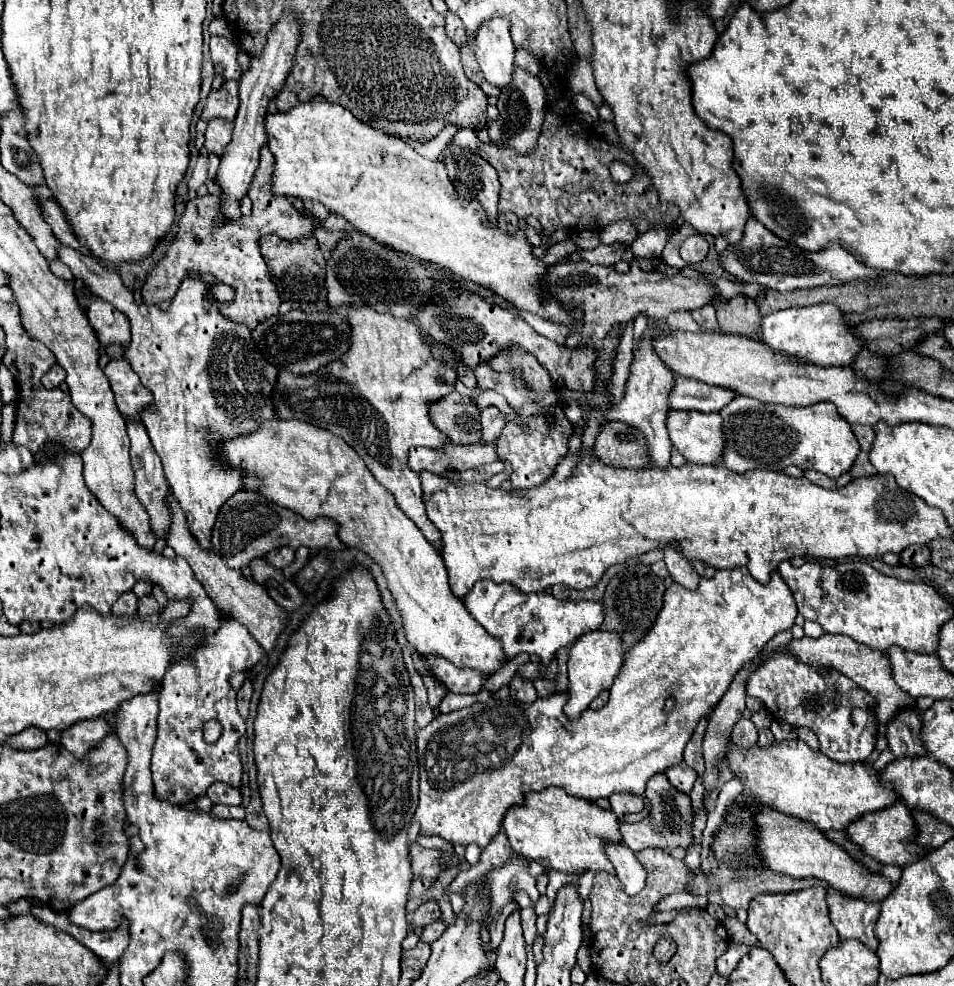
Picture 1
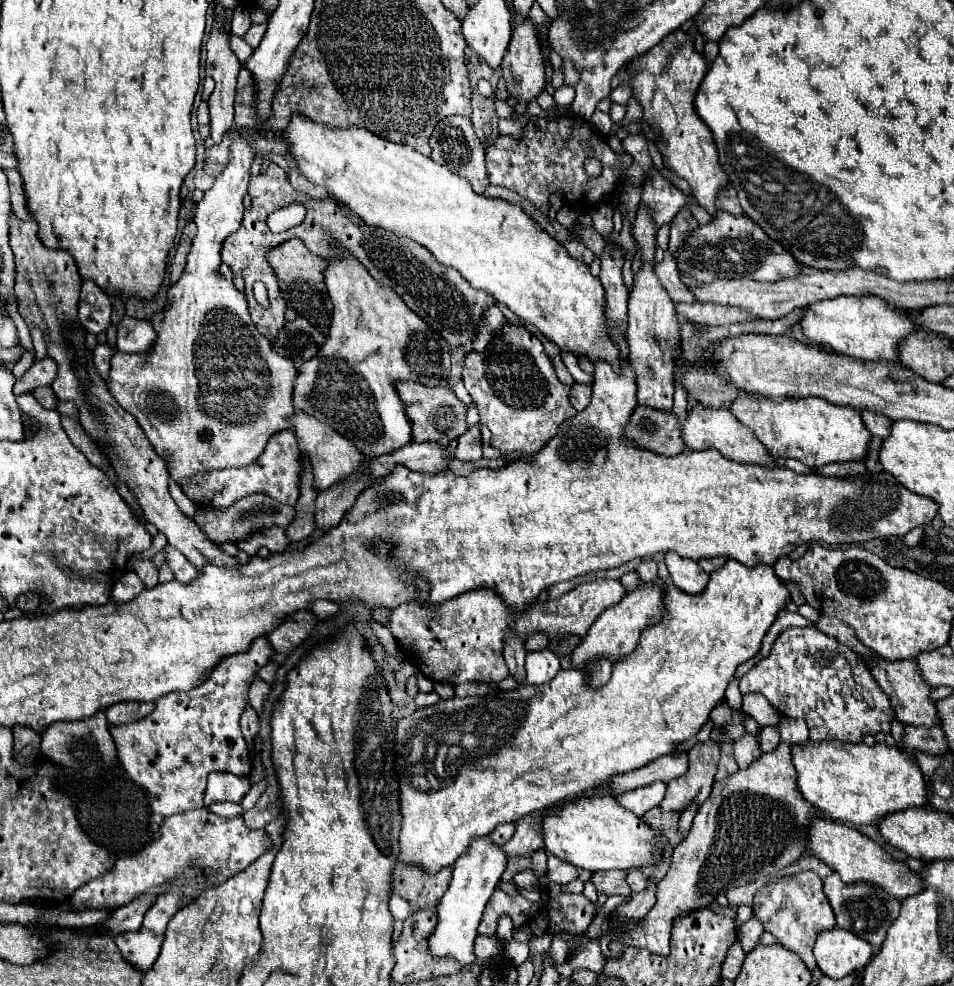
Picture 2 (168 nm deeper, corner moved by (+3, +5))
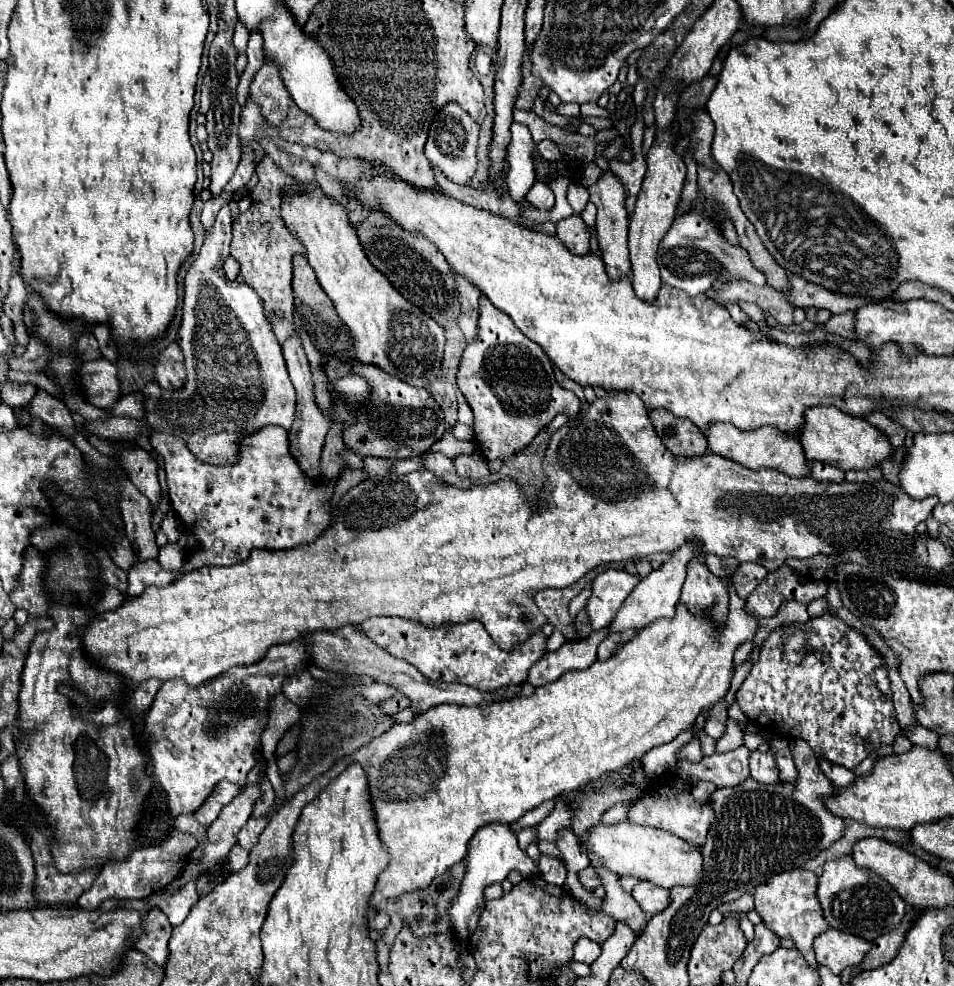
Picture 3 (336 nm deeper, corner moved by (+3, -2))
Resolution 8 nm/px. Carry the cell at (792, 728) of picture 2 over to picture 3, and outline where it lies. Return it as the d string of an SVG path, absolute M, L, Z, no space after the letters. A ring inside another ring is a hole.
M822 761L820 767L822 767L822 771L826 773L826 777L832 779L832 783L834 783L836 787L842 787L842 789L850 787L850 785L854 783L854 779L856 779L854 771L848 771L848 769L840 767L840 765L832 765L832 763L828 763L828 761Z

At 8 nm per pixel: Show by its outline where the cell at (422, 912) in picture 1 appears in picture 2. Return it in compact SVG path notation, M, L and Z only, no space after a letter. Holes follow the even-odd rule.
M392 894L390 896L390 912L392 912L392 916L394 916L394 920L408 920L408 916L412 916L414 912L418 912L420 908L414 908L408 900L404 900L402 896L396 896L396 894Z

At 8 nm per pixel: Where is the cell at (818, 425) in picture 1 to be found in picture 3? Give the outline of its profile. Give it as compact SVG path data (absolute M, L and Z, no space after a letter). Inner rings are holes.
M812 407L812 409L806 409L804 419L806 423L798 439L804 447L806 457L812 461L830 463L842 471L848 471L848 469L860 471L860 469L878 467L880 463L892 459L894 455L894 447L890 439L880 429L870 425L864 417L842 413L836 407Z

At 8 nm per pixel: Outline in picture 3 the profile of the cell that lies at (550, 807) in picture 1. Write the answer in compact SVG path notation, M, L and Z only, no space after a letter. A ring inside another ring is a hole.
M628 821L616 823L612 827L606 827L602 823L594 825L586 839L580 839L580 845L584 851L596 853L604 865L618 873L618 875L632 875L640 881L652 881L658 887L686 887L696 885L702 879L704 865L700 849L694 845L688 845L688 841L656 827L644 827L644 825L632 825Z

